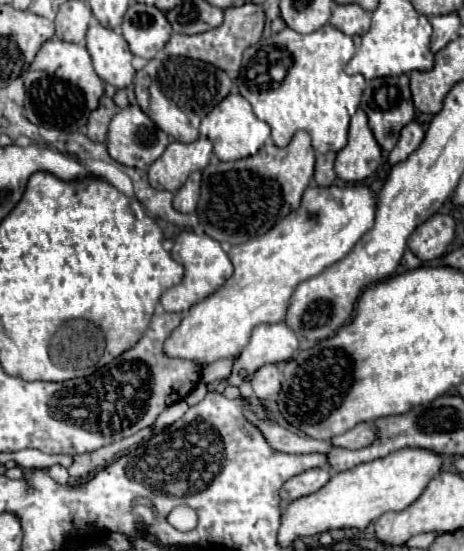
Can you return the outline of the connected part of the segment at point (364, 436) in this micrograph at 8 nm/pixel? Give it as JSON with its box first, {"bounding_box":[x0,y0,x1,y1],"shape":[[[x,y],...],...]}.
{"bounding_box":[331,423,375,449],"shape":[[[359,423],[353,429],[333,437],[331,443],[343,449],[361,449],[361,447],[367,447],[373,439],[375,439],[375,427],[371,423]]]}

